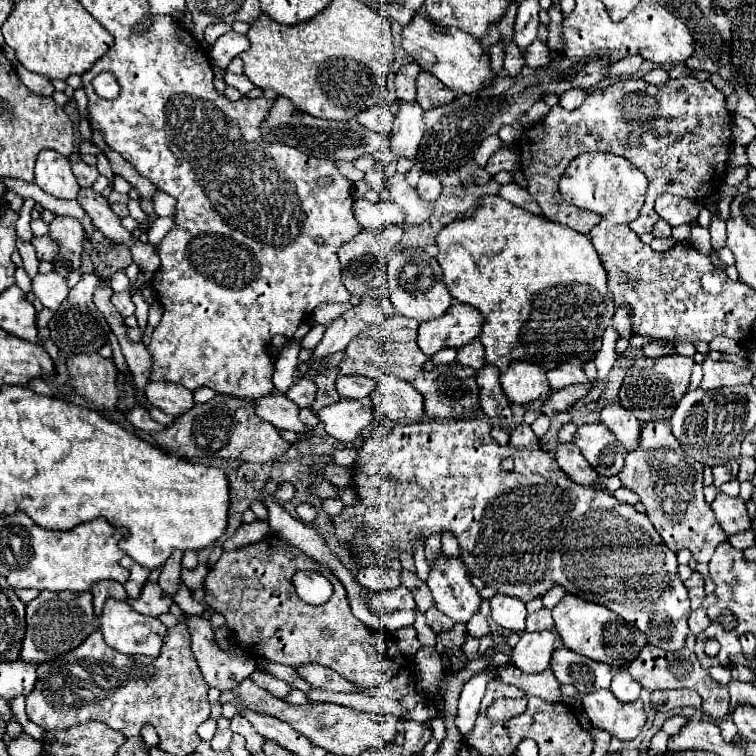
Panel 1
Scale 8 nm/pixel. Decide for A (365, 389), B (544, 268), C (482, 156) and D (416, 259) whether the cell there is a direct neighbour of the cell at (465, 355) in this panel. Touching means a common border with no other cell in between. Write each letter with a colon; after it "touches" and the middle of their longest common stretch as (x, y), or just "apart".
A: apart
B: touches (483, 349)
C: apart
D: apart

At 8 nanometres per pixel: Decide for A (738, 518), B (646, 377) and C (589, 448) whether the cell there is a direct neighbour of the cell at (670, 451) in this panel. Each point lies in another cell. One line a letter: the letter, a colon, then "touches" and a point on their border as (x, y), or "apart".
A: touches (718, 521)
B: touches (656, 421)
C: touches (623, 464)

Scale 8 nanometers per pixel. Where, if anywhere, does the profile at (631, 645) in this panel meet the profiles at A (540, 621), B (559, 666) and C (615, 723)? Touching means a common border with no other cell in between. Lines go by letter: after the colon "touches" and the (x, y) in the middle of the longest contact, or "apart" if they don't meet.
A: touches (552, 619)
B: touches (588, 657)
C: apart

